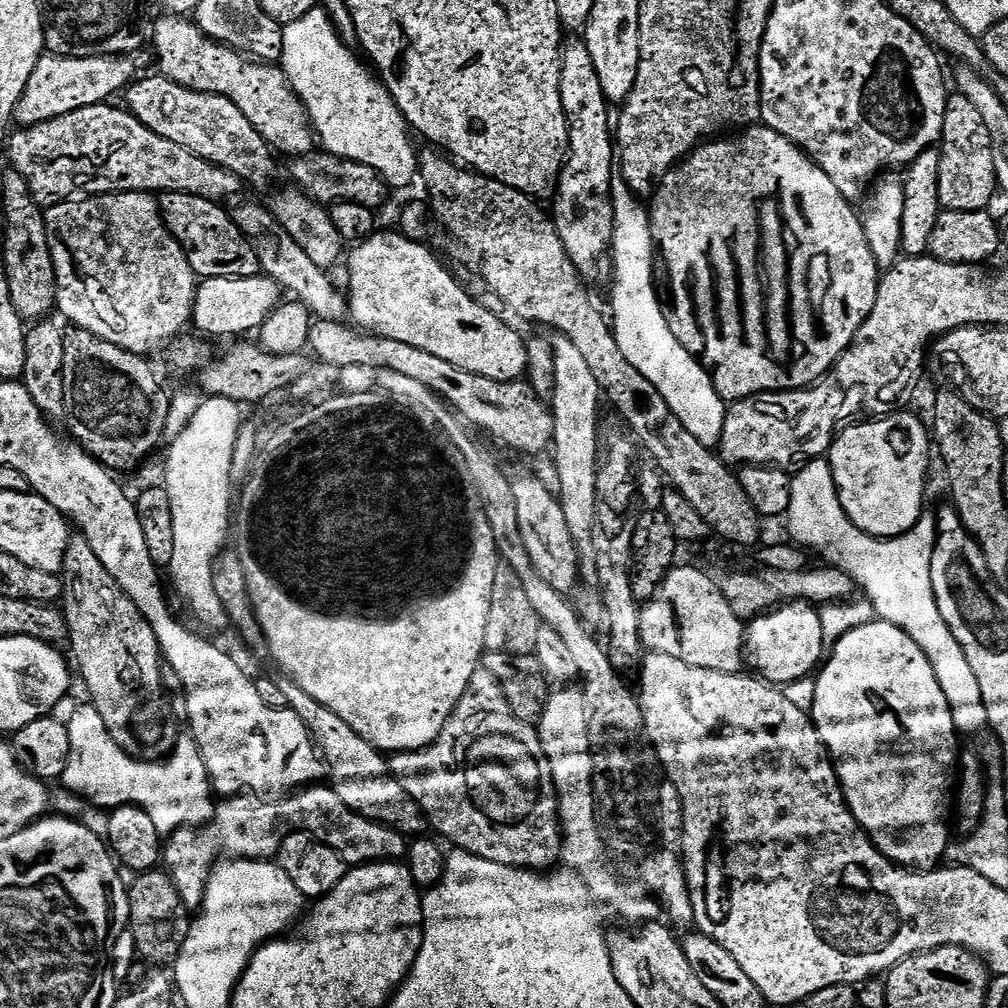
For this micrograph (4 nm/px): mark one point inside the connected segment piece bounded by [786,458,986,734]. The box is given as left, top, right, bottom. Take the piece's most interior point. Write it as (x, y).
(895, 574)

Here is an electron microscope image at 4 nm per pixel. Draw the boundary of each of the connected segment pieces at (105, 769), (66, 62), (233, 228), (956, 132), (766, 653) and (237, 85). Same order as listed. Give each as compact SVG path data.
M84 702L72 717L67 717L66 723L70 754L62 784L67 791L105 810L134 804L150 814L154 826L158 826L162 834L171 834L185 826L203 826L215 816L217 805L212 804L212 781L191 735L181 735L167 758L153 762L126 755L118 742L109 738L98 710L91 703Z
M45 54L34 66L22 96L18 98L15 123L32 128L46 120L62 118L74 110L111 101L137 79L140 64L132 54L122 56L54 56Z
M166 192L159 197L159 202L160 216L164 219L164 225L182 246L182 250L188 256L190 266L196 271L197 277L246 278L247 276L261 275L260 263L256 257L256 251L252 249L251 242L240 233L240 228L233 222L231 215L220 209L223 207L217 201L207 200L194 194Z
M959 94L949 95L938 147L938 198L941 209L950 212L985 211L992 195L997 195L998 192L994 174L994 154L990 130L986 130L986 122L982 114L978 114L970 98Z
M794 600L781 603L767 614L753 619L744 633L742 652L746 657L747 667L749 664L753 668L749 669L759 679L773 686L783 686L807 680L817 671L825 642L819 611L805 601Z
M171 14L161 17L152 32L156 60L160 63L159 75L195 92L230 98L230 102L250 118L250 126L254 126L277 153L285 152L288 158L295 158L313 151L314 133L308 111L293 90L283 67L272 62L249 62L235 48L210 40L191 19Z

